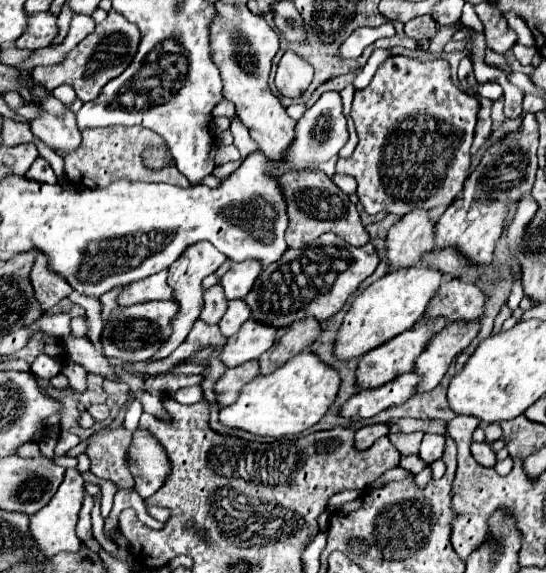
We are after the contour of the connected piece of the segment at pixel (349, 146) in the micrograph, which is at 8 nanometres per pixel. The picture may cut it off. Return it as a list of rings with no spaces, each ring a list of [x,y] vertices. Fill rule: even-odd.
[[[348,120],[348,132],[350,132],[350,138],[348,138],[346,146],[340,150],[340,158],[348,158],[348,156],[354,152],[356,144],[358,144],[358,136],[356,136],[356,130],[354,130],[354,124],[352,124],[352,120]]]

